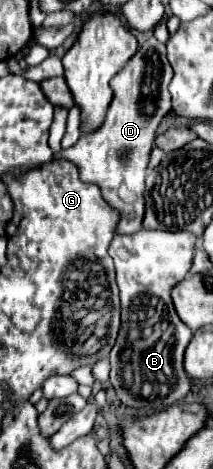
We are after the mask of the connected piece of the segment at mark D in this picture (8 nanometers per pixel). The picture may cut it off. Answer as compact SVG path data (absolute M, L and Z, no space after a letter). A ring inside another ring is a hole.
M153 36L139 46L129 64L111 80L113 102L107 110L103 126L91 134L83 134L79 142L67 150L55 154L55 160L67 158L81 170L81 180L93 182L101 188L101 196L111 208L119 212L117 234L135 234L141 230L145 214L145 174L149 152L157 136L161 118L171 110L171 94L167 90L171 82L171 66L167 60L165 44Z

